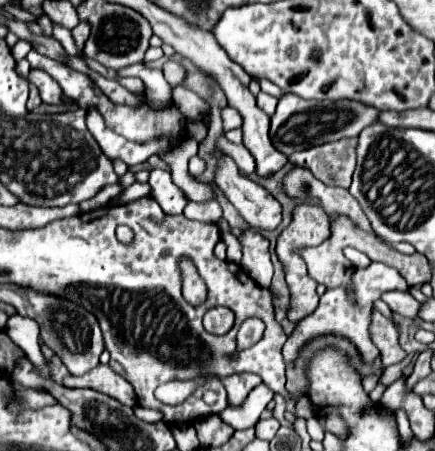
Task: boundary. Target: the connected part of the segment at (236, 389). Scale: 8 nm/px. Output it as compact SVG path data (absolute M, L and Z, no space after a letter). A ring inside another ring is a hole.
M238 374L238 376L228 376L224 378L224 388L228 392L228 406L242 406L248 392L262 384L262 380L256 376L256 374Z

